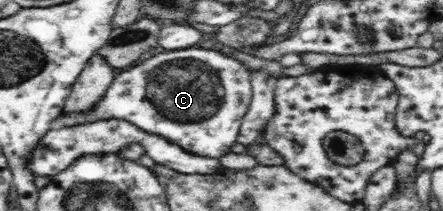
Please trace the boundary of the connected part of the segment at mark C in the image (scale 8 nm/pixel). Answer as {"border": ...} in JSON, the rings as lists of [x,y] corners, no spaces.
{"border":[[[204,48],[158,50],[141,65],[121,69],[113,84],[93,109],[83,114],[58,117],[65,127],[119,119],[143,132],[163,137],[184,151],[200,157],[220,159],[231,153],[243,117],[252,101],[251,70],[220,51]]]}

